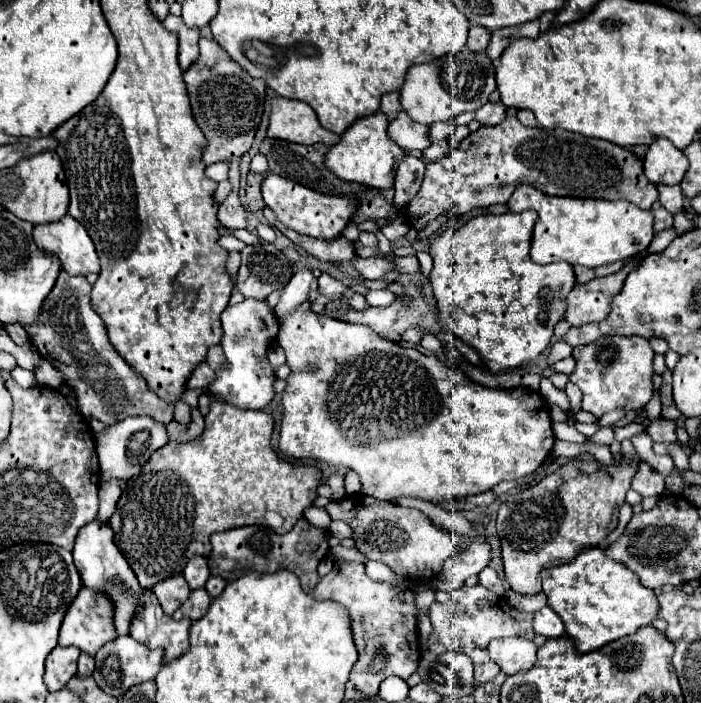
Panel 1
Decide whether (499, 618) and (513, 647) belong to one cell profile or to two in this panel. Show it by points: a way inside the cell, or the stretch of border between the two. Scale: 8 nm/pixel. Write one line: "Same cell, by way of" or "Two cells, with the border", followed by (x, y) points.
Two cells, with the border (502, 672), (501, 667), (490, 657), (488, 647), (491, 640), (504, 637), (533, 639)

